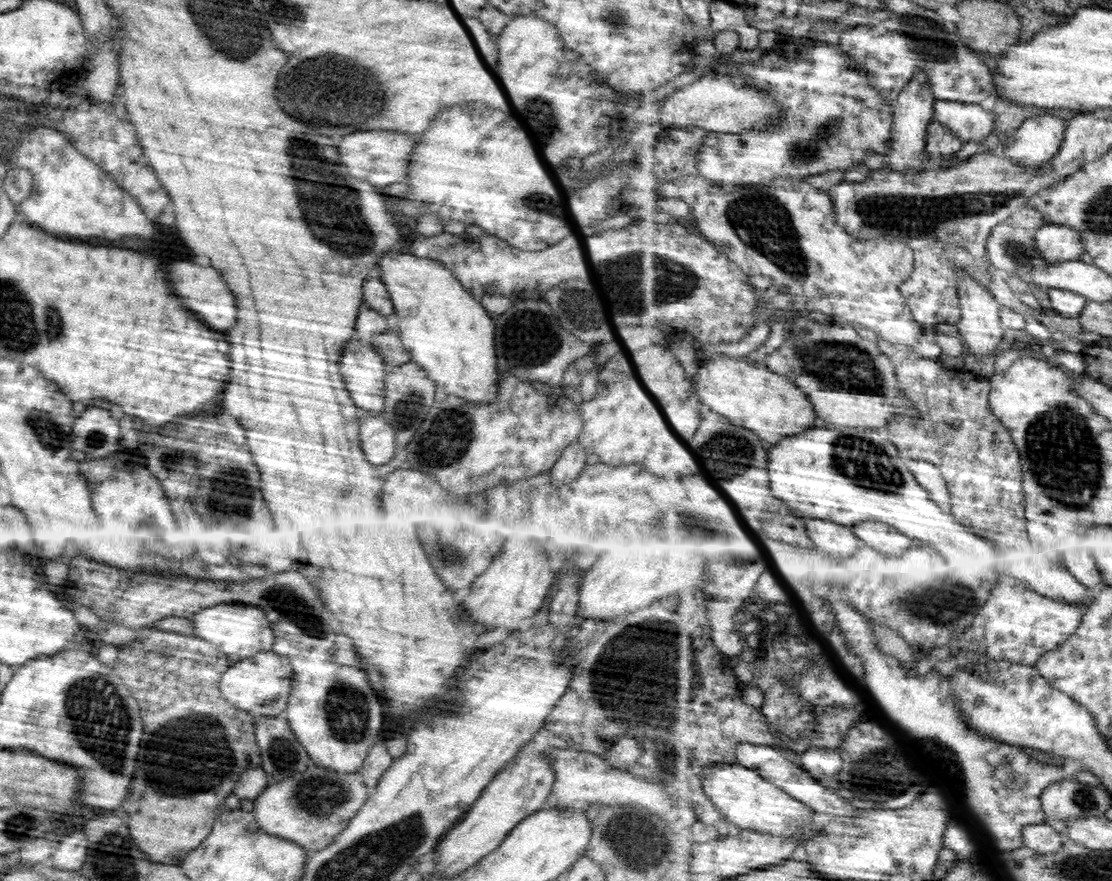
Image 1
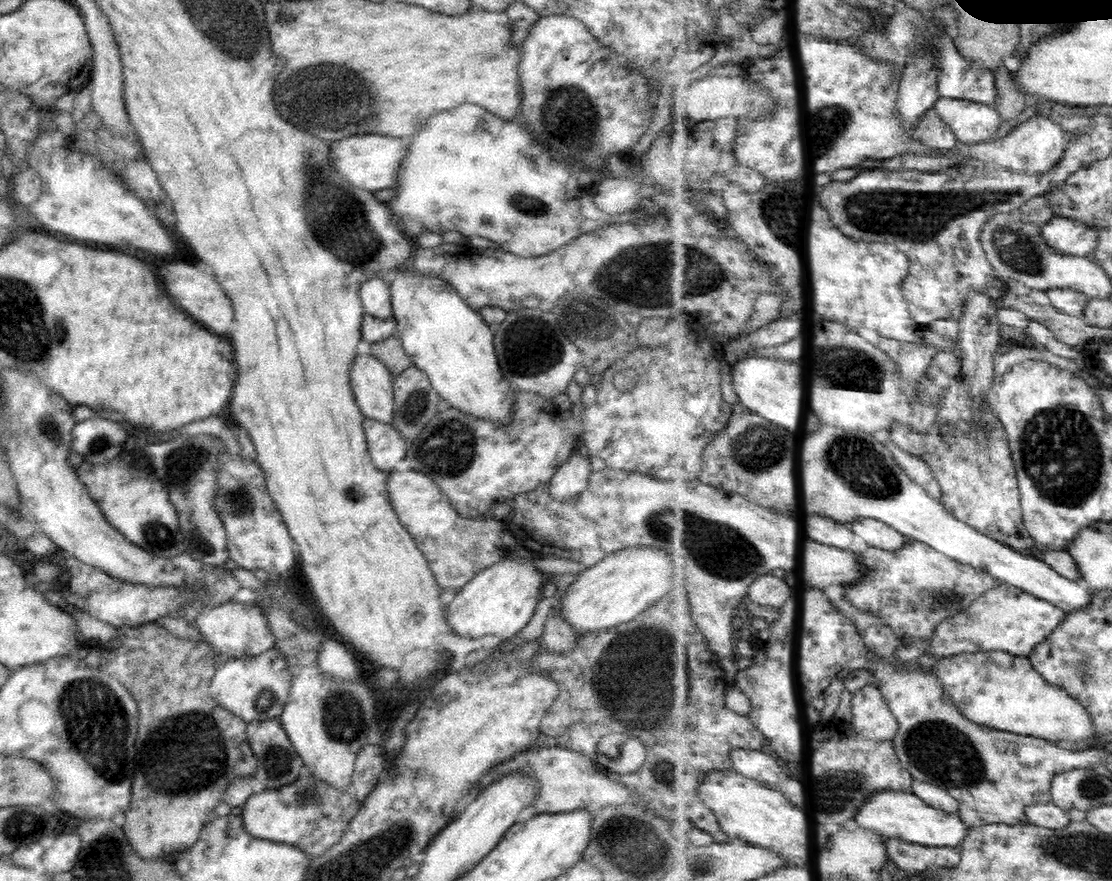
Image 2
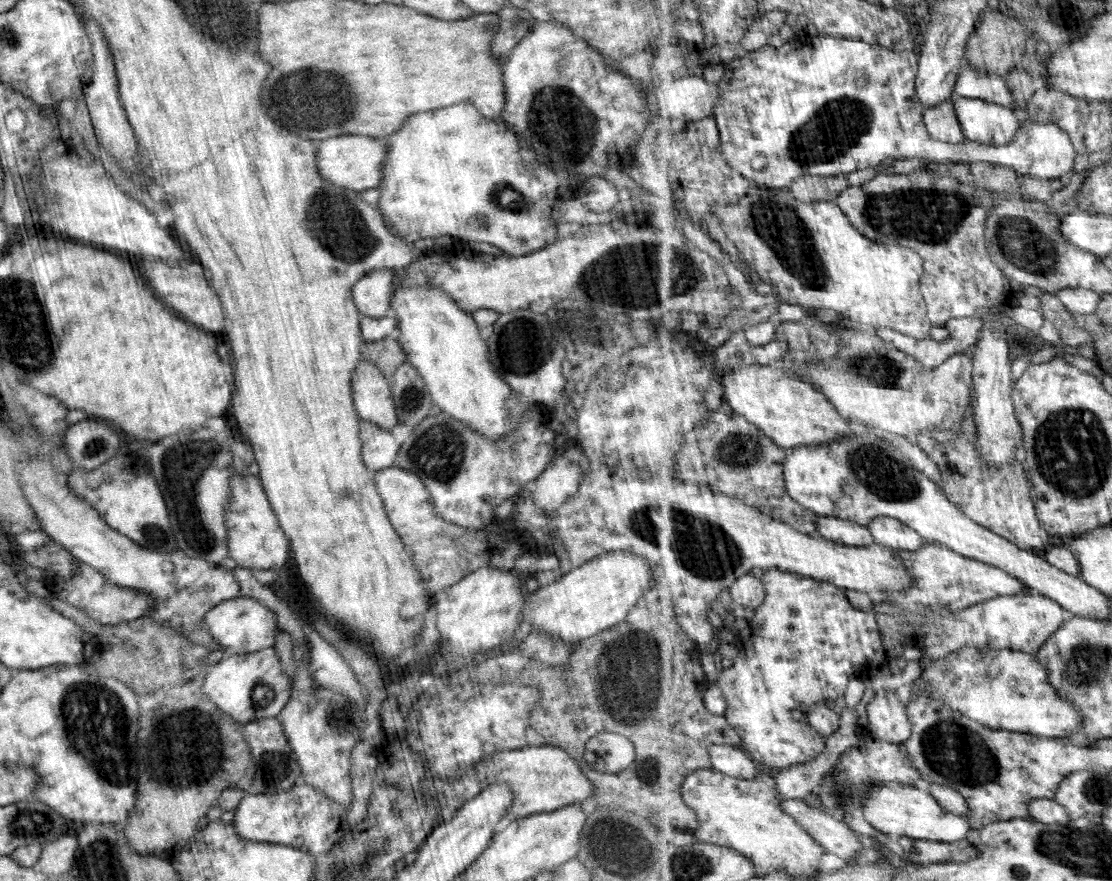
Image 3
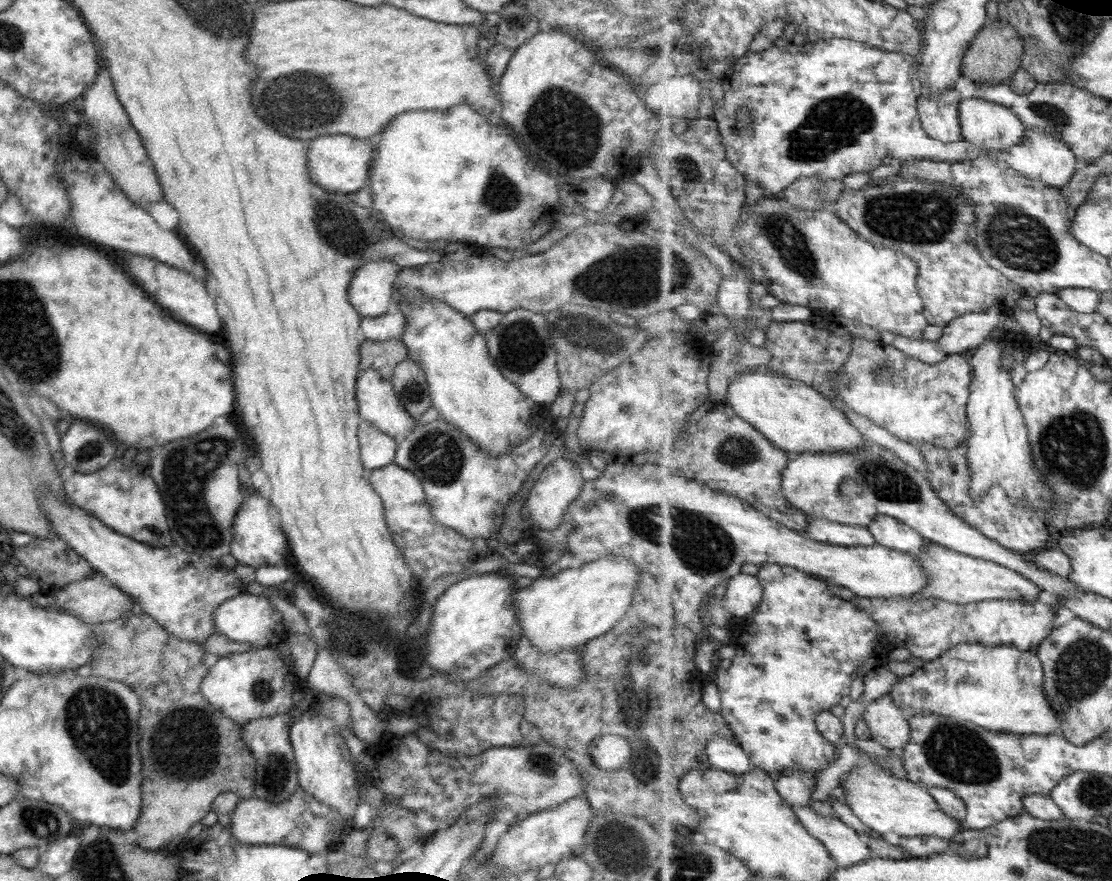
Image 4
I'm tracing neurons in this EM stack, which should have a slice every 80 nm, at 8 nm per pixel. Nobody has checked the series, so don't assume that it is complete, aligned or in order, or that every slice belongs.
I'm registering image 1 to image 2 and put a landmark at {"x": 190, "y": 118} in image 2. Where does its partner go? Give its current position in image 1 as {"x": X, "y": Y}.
{"x": 186, "y": 114}

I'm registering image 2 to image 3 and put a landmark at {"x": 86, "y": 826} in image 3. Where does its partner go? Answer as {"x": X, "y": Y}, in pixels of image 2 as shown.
{"x": 88, "y": 826}

